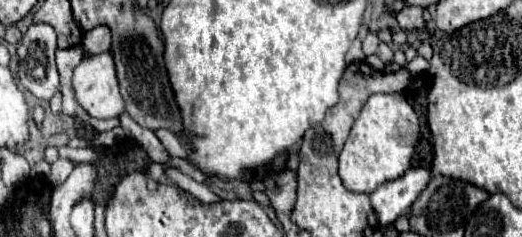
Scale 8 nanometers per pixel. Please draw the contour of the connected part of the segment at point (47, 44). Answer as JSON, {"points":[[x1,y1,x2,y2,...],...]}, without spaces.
{"points":[[33,23,23,35,17,55,19,55,19,77,21,83,37,97,49,101,61,91,59,73,55,67,57,35,47,23]]}

